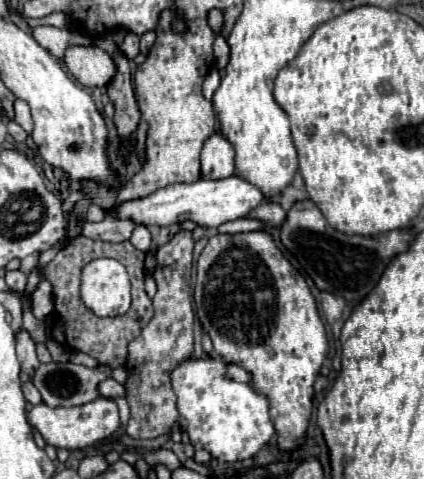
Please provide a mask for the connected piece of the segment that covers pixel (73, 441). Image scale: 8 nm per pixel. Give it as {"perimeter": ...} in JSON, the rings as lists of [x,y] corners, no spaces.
{"perimeter":[[[98,398],[82,406],[70,406],[70,408],[50,408],[46,404],[38,404],[28,412],[28,422],[42,434],[46,444],[54,448],[66,448],[66,450],[80,450],[86,446],[92,446],[94,442],[100,442],[104,438],[110,438],[114,432],[120,430],[120,418],[118,418],[118,406],[110,398]]]}

